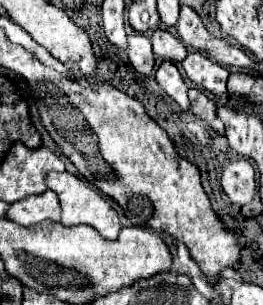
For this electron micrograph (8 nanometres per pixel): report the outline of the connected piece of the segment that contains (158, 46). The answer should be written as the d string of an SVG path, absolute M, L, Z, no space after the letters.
M164 29L154 31L154 35L152 35L152 51L154 51L156 57L168 59L172 63L180 63L188 55L184 43L180 39L176 39L172 33L164 31Z

